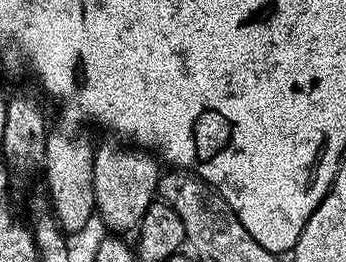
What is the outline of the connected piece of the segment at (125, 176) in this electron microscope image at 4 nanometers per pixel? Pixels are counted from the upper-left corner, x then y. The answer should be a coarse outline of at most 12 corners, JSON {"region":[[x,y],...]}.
{"region":[[105,143],[94,157],[95,215],[140,227],[157,195],[148,150]]}

